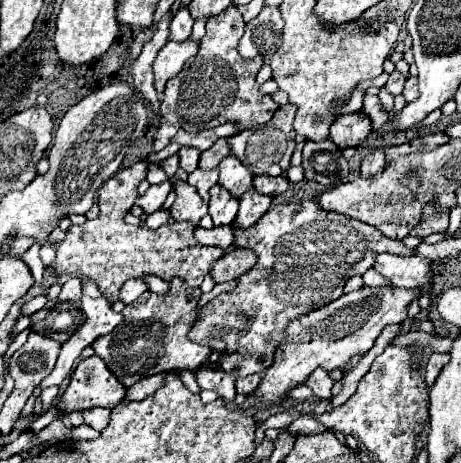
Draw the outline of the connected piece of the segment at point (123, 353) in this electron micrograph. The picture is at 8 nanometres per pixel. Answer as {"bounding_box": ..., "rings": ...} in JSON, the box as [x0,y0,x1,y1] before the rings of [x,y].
{"bounding_box":[91,276,211,388],"rings":[[[175,276],[169,280],[167,294],[155,294],[145,290],[135,302],[123,308],[123,326],[117,326],[113,332],[99,336],[91,348],[111,372],[129,388],[131,384],[163,370],[195,370],[205,364],[211,356],[207,346],[201,346],[189,340],[187,332],[197,316],[197,306],[201,298],[201,288],[191,288],[185,280]]]}

